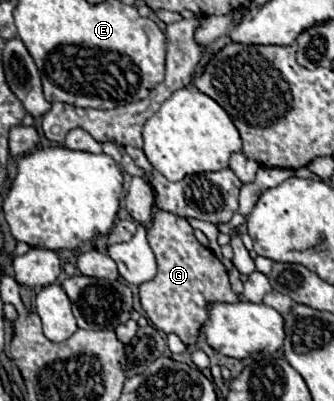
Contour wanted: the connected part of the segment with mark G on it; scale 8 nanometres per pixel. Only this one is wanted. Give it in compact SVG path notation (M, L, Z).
M155 212L147 230L147 240L157 256L157 276L139 286L141 306L157 330L177 334L183 344L195 346L201 326L209 318L209 304L239 300L235 292L231 292L227 270L209 248L197 242L191 224L169 212Z

